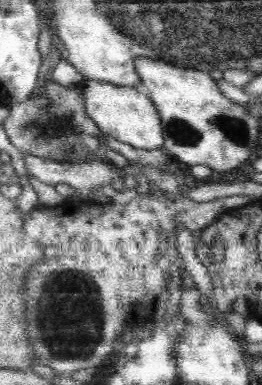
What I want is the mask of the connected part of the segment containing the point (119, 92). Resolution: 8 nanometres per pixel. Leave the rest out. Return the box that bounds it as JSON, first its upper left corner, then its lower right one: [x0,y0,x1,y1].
[84,78,162,150]

